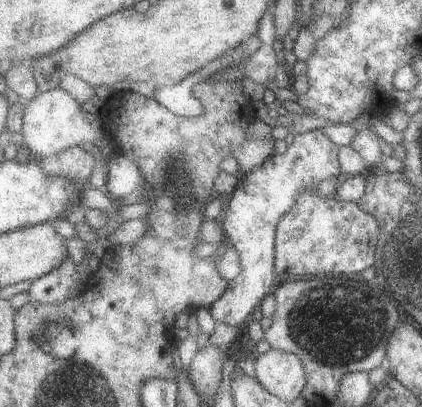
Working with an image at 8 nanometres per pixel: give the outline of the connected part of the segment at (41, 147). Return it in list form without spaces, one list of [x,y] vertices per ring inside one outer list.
[[[56,87],[54,90],[38,91],[32,100],[23,103],[20,147],[28,148],[28,156],[34,159],[49,158],[72,146],[84,142],[95,143],[103,137],[100,130],[90,126],[79,111],[80,104],[68,92]]]

